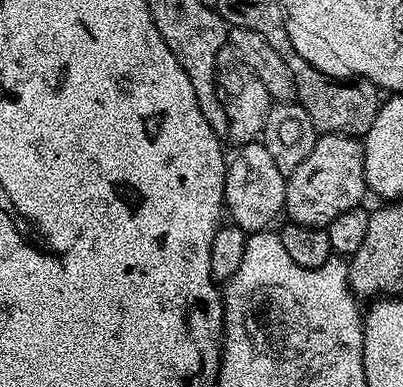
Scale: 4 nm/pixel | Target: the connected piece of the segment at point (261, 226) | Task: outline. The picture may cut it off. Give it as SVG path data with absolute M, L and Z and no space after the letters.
M263 143L243 145L237 152L240 153L233 160L231 157L224 173L224 207L231 223L243 232L262 232L276 215L284 212L286 176L274 166L274 158L270 158L270 150L266 150Z

